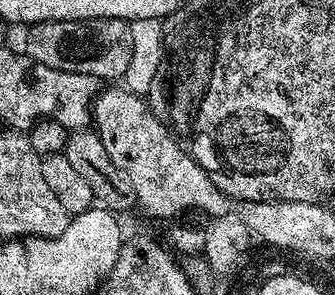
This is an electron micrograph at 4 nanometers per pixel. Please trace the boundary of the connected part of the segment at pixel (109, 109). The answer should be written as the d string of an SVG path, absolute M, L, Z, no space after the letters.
M111 85L100 90L99 98L93 104L93 127L99 132L101 145L105 145L105 153L109 153L113 165L129 177L135 186L135 202L144 207L155 219L174 220L184 213L202 213L208 217L230 215L233 211L233 200L226 195L207 174L207 170L187 151L184 151L179 140L171 133L171 128L161 122L155 112L140 96L119 85Z

